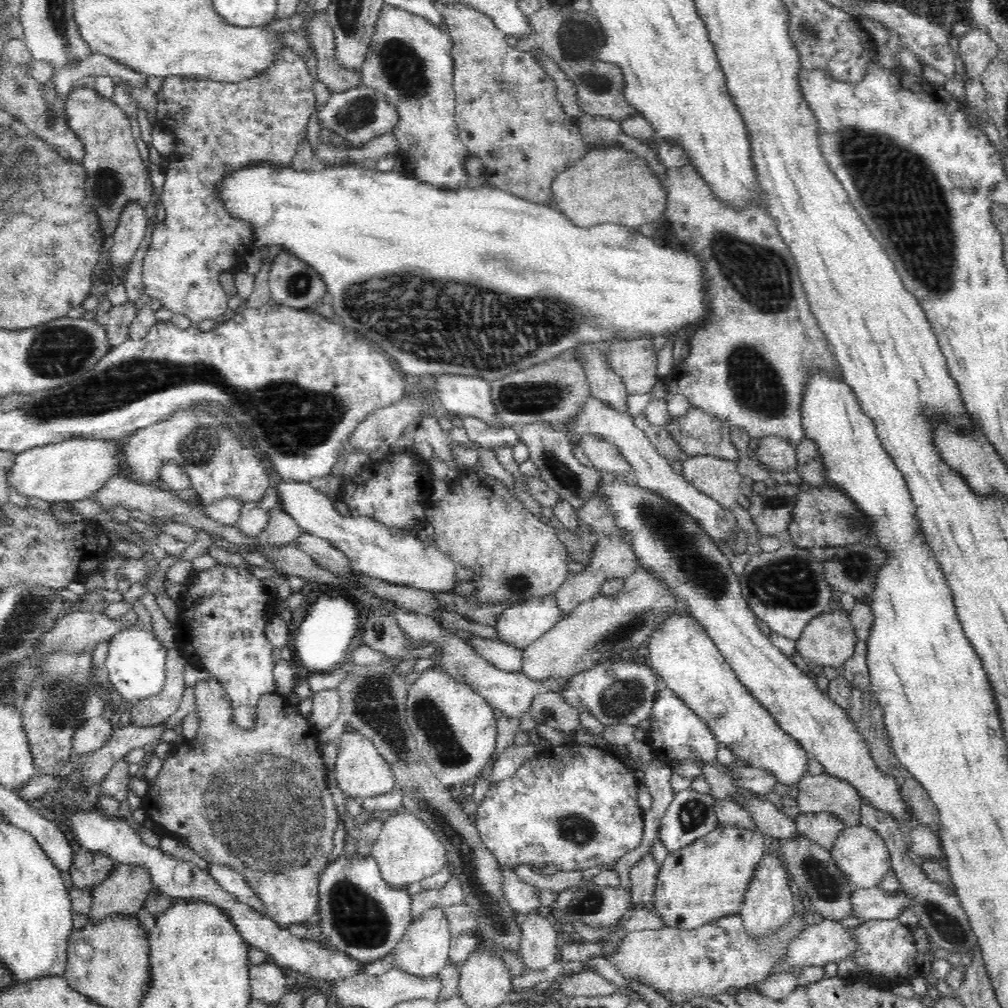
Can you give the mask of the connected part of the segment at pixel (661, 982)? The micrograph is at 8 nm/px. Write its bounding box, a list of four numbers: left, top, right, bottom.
[603,914,807,1002]

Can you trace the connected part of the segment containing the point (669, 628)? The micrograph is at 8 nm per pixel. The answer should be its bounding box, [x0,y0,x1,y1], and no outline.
[650,616,808,786]

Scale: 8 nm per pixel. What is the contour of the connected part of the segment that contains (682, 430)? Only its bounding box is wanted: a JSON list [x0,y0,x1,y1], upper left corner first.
[666,407,740,462]

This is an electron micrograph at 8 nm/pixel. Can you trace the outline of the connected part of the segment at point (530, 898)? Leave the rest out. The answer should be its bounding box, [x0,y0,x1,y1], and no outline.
[502,867,541,914]

